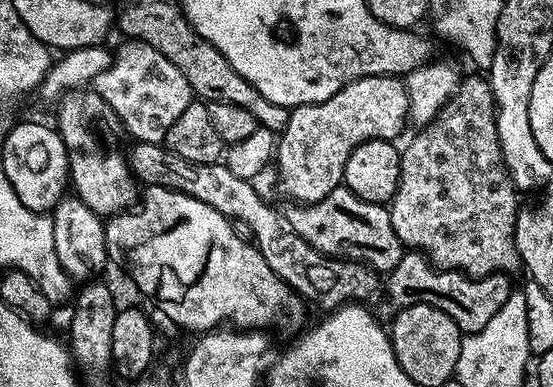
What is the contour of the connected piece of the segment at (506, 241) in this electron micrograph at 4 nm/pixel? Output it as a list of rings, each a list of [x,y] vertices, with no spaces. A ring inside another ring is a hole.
[[[484,76],[469,77],[460,82],[456,93],[440,106],[441,114],[426,127],[422,133],[417,133],[409,141],[409,146],[401,149],[401,174],[399,175],[399,187],[388,206],[391,227],[395,227],[395,235],[399,235],[402,246],[406,250],[424,253],[428,260],[432,261],[438,269],[455,269],[466,277],[489,277],[493,273],[513,275],[516,269],[522,268],[521,255],[517,250],[517,195],[519,189],[514,185],[509,168],[505,166],[505,160],[501,154],[501,144],[497,134],[497,104],[493,98],[493,91],[488,80]]]

